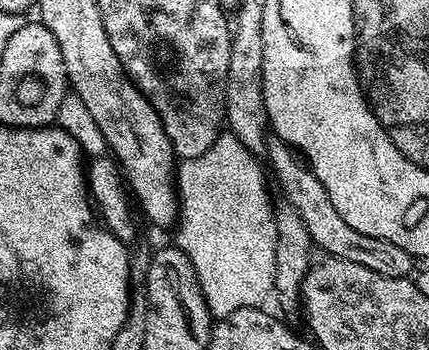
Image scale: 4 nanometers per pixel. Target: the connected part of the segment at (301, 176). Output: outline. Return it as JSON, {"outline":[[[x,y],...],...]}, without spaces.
{"outline":[[[278,137],[268,138],[265,157],[271,161],[271,169],[283,189],[283,197],[297,209],[297,213],[301,213],[312,244],[322,254],[345,257],[345,261],[357,261],[357,265],[365,265],[365,269],[373,269],[373,273],[381,273],[385,277],[405,279],[412,274],[413,257],[401,249],[401,245],[393,245],[393,241],[385,241],[381,237],[369,237],[369,233],[361,233],[346,223],[345,217],[337,213],[333,201],[329,201],[325,185],[321,185],[307,160],[291,144]]]}

